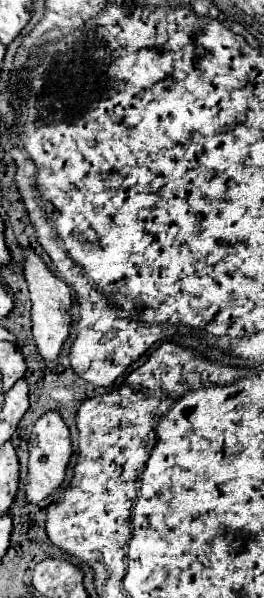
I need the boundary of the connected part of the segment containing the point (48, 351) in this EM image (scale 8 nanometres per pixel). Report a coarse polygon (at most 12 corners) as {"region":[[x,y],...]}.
{"region":[[36,253],[24,277],[32,333],[56,363],[72,327],[70,287]]}

